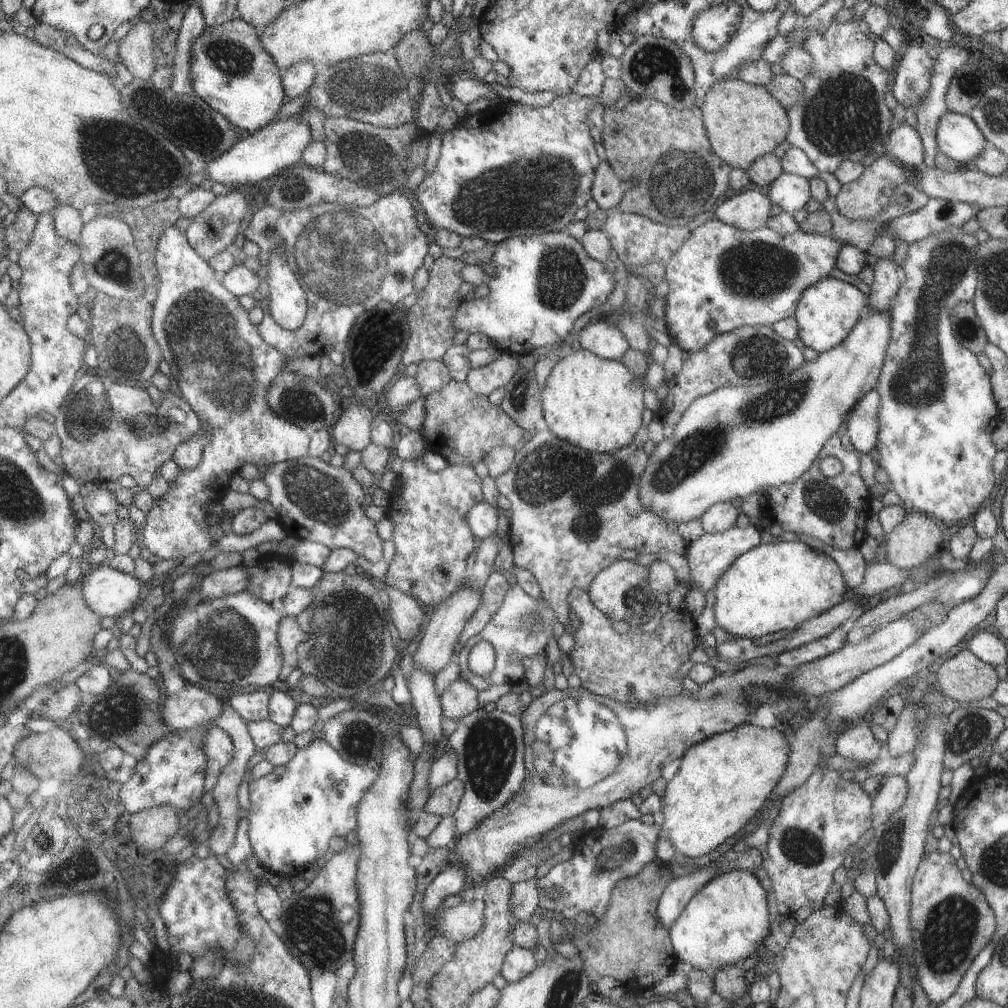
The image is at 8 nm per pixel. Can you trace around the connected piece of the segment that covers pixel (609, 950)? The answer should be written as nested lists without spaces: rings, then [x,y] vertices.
[[[656,857],[650,861],[639,873],[634,876],[623,878],[616,883],[611,890],[611,897],[606,912],[597,920],[594,936],[575,936],[571,939],[580,952],[584,970],[590,982],[594,985],[602,977],[615,978],[626,991],[640,992],[650,991],[650,988],[664,980],[678,961],[675,955],[669,930],[664,928],[656,914],[659,898],[663,890],[674,880],[674,874],[670,871],[670,864]]]

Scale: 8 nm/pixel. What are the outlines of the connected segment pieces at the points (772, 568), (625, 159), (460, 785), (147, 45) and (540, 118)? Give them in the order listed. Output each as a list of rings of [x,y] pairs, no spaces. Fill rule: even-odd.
[[[765,540],[735,560],[713,588],[716,596],[714,616],[718,628],[753,641],[778,630],[794,630],[804,621],[840,604],[847,586],[840,567],[828,553],[816,550],[800,540],[774,542],[774,544]]]
[[[638,95],[632,97],[624,110],[617,110],[616,106],[604,109],[603,120],[601,143],[607,163],[628,186],[617,206],[622,212],[642,215],[665,225],[689,225],[702,212],[713,211],[730,193],[729,176],[734,168],[714,156],[698,107],[677,109],[655,98]]]
[[[458,779],[438,787],[432,794],[426,810],[440,816],[450,816],[459,810],[467,791],[467,784]]]
[[[138,20],[121,41],[119,60],[134,73],[134,78],[150,81],[154,76],[154,38],[158,30],[158,20],[144,22]]]
[[[570,92],[554,98],[548,106],[544,107],[534,108],[516,101],[500,100],[494,105],[487,106],[479,115],[465,115],[462,123],[458,124],[454,130],[448,131],[441,140],[441,157],[434,172],[427,174],[420,186],[414,190],[418,200],[424,206],[427,218],[431,220],[438,230],[448,229],[464,236],[484,238],[490,244],[498,244],[511,237],[529,237],[550,231],[562,231],[573,221],[576,211],[585,206],[590,198],[593,198],[591,188],[600,159],[596,155],[595,141],[590,135],[590,129],[585,120],[597,102],[600,102],[600,96],[581,97],[576,93]]]

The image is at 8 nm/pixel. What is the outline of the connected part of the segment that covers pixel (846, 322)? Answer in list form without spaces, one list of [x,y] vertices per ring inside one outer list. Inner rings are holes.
[[[829,275],[812,284],[802,293],[793,314],[799,326],[797,341],[802,346],[810,346],[819,353],[838,346],[868,309],[866,298],[867,296],[856,285]]]

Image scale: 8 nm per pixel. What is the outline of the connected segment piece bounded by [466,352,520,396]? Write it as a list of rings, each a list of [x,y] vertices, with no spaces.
[[[502,352],[486,366],[473,368],[466,382],[479,395],[488,396],[494,389],[505,386],[518,370],[519,354]]]

